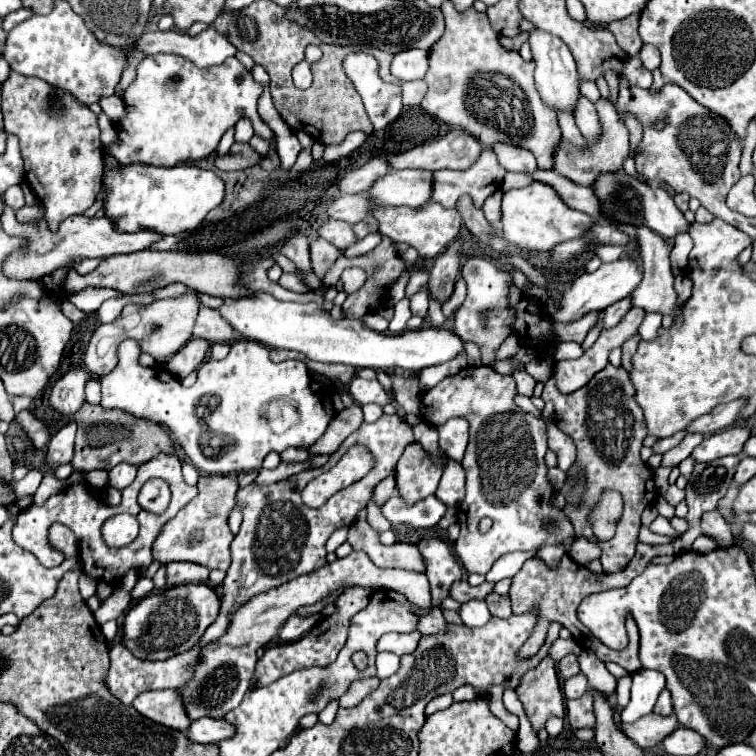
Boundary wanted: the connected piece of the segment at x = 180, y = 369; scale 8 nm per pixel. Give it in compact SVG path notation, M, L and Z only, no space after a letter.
M191 339L179 353L175 353L171 359L167 359L165 365L171 373L175 373L179 379L183 379L205 361L209 347L211 347L211 343L205 339Z

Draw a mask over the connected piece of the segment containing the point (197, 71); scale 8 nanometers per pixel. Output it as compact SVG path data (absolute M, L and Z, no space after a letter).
M169 53L149 55L139 63L135 81L125 89L123 103L125 103L127 117L117 125L119 141L111 147L105 147L105 151L113 153L113 157L121 165L147 163L155 167L175 167L181 163L191 163L209 157L217 149L225 131L235 127L235 123L243 117L251 121L256 135L263 135L263 139L269 141L273 140L274 132L257 113L257 101L261 93L263 93L263 85L257 83L235 57L227 59L219 67L201 69L189 59L179 55L169 55Z

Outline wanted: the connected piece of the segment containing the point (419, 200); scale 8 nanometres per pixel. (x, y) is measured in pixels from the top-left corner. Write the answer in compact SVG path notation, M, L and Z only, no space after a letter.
M403 169L389 171L371 187L371 195L381 207L405 205L405 207L423 207L431 201L433 173L425 169Z

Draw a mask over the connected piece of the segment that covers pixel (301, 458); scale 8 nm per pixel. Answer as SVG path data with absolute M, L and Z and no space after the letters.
M291 447L291 451L283 451L283 455L281 455L283 463L305 463L307 459L309 459L309 451L299 451L293 447Z

